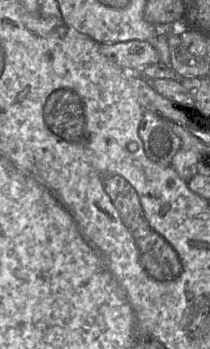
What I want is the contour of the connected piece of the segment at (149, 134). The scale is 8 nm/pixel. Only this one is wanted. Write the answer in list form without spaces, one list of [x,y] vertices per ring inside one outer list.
[[[144,110],[139,136],[143,141],[147,157],[163,167],[171,166],[174,155],[182,148],[182,141],[171,129],[170,123],[152,111]]]

